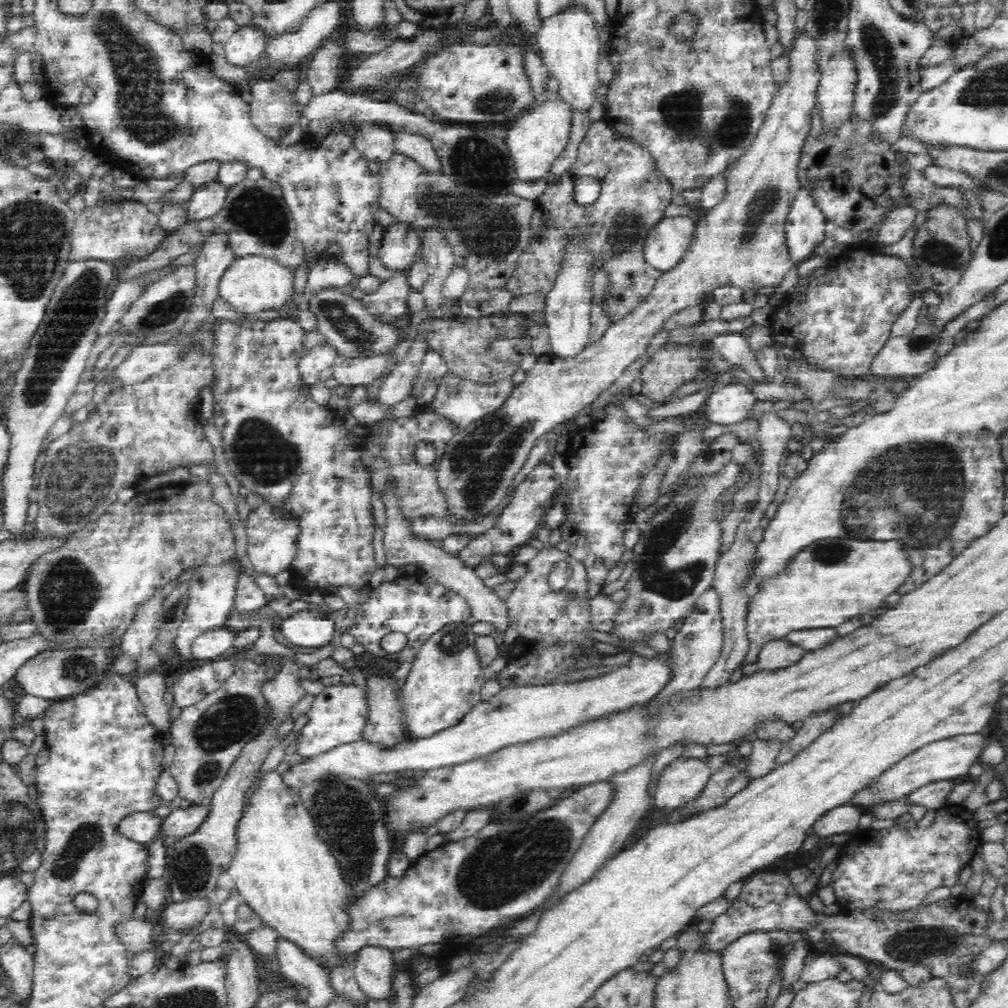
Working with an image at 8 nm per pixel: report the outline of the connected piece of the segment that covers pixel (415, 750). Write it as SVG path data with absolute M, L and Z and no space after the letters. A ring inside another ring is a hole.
M635 653L625 667L594 678L581 677L563 680L562 683L540 686L516 686L511 683L509 689L501 689L488 702L480 701L471 708L460 724L447 728L439 735L426 740L413 740L402 744L393 751L378 751L374 746L364 742L348 742L317 755L305 763L283 769L285 781L297 786L302 774L313 776L333 770L339 774L349 774L366 778L368 774L405 769L442 769L457 764L472 763L473 760L493 755L502 748L516 744L536 744L558 740L570 734L574 728L596 722L606 717L625 713L648 702L662 684L668 680L668 669L660 657L641 657Z

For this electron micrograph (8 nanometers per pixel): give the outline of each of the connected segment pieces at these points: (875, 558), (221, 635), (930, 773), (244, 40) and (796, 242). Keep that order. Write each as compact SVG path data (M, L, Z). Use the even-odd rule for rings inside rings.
M844 537L817 540L808 546L808 548L801 550L794 557L794 560L790 562L790 566L786 569L786 572L781 574L777 579L774 579L768 590L764 590L758 596L758 600L752 606L749 606L749 613L745 616L745 633L751 641L750 649L758 652L763 644L774 639L780 639L786 632L790 632L790 630L800 630L800 628L835 628L840 626L840 624L848 622L848 620L852 620L852 618L856 618L856 616L862 616L862 614L879 614L887 606L888 596L894 594L894 592L898 591L898 588L906 584L914 569L912 559L898 540L858 540Z
M223 624L204 631L194 640L192 650L195 659L203 663L215 660L216 656L224 657L232 651L236 635L236 629Z
M978 730L978 732L970 732L926 744L883 772L870 787L879 788L879 792L883 796L902 796L912 788L918 788L918 786L935 780L953 780L955 777L966 773L974 762L980 761L981 754L988 743L988 738L982 734L981 730Z
M253 24L239 25L223 45L226 60L233 65L246 65L264 53L266 37Z
M799 191L786 223L790 252L796 259L803 261L814 254L814 249L823 241L826 221L824 213L814 206L812 199L804 191Z

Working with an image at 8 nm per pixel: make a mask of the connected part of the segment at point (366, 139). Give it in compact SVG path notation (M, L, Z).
M368 123L355 132L355 143L370 162L383 165L397 152L395 132L383 125Z

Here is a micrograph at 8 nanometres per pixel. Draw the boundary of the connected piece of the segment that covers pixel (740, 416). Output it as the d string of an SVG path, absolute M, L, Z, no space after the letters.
M741 379L733 380L708 394L701 413L708 422L736 424L748 418L756 401L756 396Z

